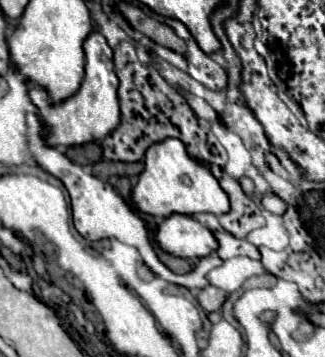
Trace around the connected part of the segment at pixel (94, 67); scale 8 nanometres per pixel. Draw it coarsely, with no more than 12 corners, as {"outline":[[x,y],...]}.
{"outline":[[103,34],[85,40],[77,94],[29,88],[47,144],[81,146],[119,126],[119,80]]}

